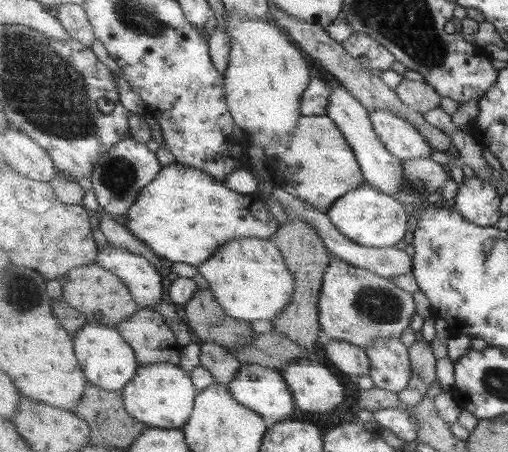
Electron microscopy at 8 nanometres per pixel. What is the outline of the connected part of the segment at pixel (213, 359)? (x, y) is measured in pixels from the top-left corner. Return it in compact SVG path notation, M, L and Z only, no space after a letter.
M204 341L201 349L201 366L211 371L219 384L228 385L237 377L244 363L228 348Z

